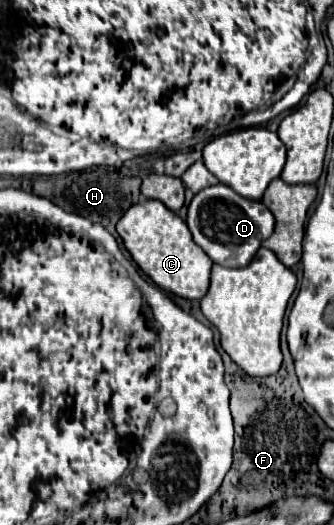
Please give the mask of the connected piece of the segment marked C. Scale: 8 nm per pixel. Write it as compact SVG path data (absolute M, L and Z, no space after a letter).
M157 200L133 204L117 222L117 234L121 236L127 252L135 264L163 290L181 298L203 298L209 288L211 258L193 242L185 222L165 208Z

